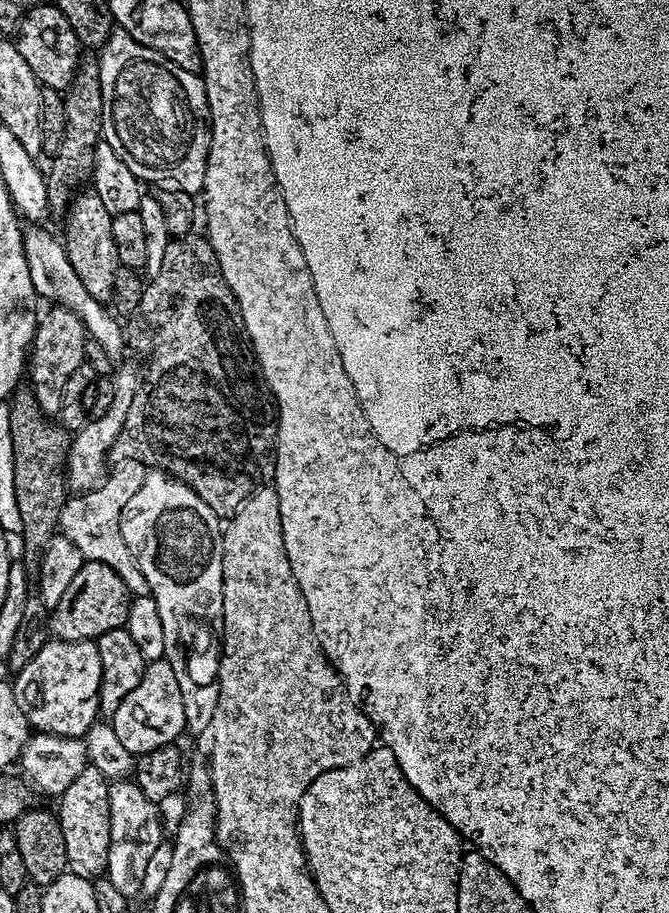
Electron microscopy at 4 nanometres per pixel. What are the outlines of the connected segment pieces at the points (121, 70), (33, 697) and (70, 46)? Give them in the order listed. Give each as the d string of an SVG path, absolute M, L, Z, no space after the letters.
M113 27L110 38L105 42L103 48L99 49L98 63L100 65L99 80L102 86L102 98L104 99L104 126L102 136L117 152L118 158L145 185L156 184L155 187L157 189L165 188L166 190L178 190L193 194L203 193L204 179L206 178L206 162L208 161L208 151L210 150L210 142L212 141L212 130L209 127L208 99L206 98L203 79L197 73L186 71L184 67L178 66L173 60L163 56L162 53L155 52L138 42L134 42L134 38L130 38L130 34L126 34L126 30L117 27Z
M49 639L15 673L14 687L16 701L24 712L29 725L37 733L50 736L75 736L84 738L92 724L97 723L100 712L100 683L102 682L102 658L98 658L98 646L95 640L58 640Z
M40 2L35 8L29 8L18 23L20 37L15 37L16 48L26 58L27 65L34 72L44 88L67 89L76 77L76 65L82 59L82 45L74 34L66 14L55 3Z

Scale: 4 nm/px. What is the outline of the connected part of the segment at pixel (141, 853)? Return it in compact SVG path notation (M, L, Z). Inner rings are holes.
M117 779L108 785L108 801L110 802L110 854L108 855L108 871L106 878L110 882L120 884L120 868L129 872L133 878L139 877L144 870L147 859L154 854L162 837L164 828L160 825L158 804L146 798L146 794L139 789L135 779ZM120 856L124 861L120 864Z

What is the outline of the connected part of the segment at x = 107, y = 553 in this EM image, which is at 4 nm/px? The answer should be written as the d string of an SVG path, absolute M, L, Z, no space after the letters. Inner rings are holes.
M121 460L111 465L104 479L88 492L72 494L65 499L60 511L59 531L84 555L85 560L102 562L114 570L126 582L132 596L149 595L146 578L142 578L142 570L138 570L136 560L130 554L126 542L122 538L120 519L122 510L130 498L134 498L138 486L144 481L145 465L137 460Z

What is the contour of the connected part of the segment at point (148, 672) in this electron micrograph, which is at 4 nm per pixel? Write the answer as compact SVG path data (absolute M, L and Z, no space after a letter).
M171 659L153 660L142 674L142 682L122 698L118 710L110 717L110 723L119 741L134 757L158 750L179 741L180 731L186 728L184 697L186 689L180 685L180 676L170 662Z

